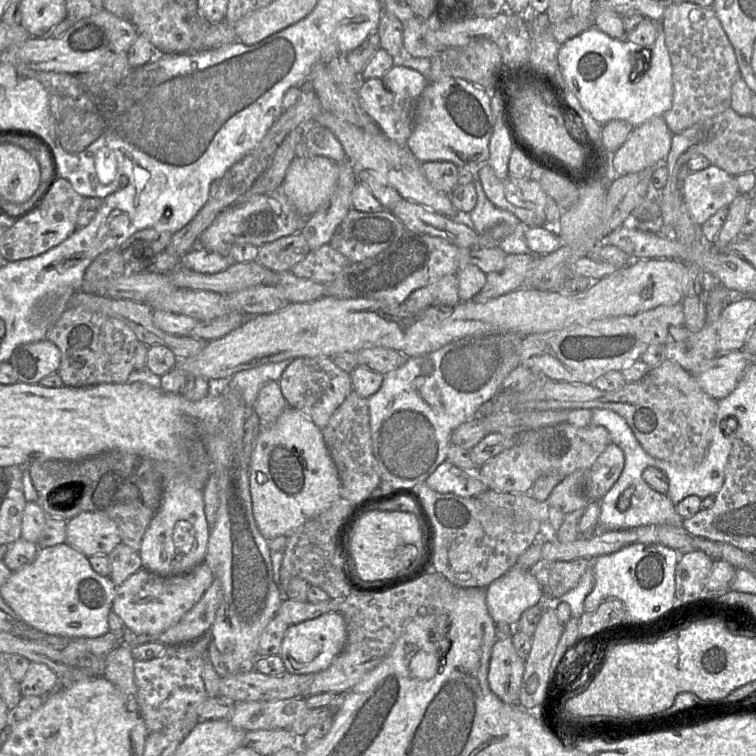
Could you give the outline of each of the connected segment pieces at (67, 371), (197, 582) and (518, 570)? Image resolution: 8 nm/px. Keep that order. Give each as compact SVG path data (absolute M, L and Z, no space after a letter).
M69 307L50 329L47 340L61 351L57 374L65 386L85 387L103 383L126 383L135 370L134 359L140 341L122 321L85 307Z
M205 562L182 575L159 576L141 568L116 587L112 611L136 634L157 635L190 610L210 587L214 575Z
M514 566L486 588L486 605L495 623L515 625L528 608L542 603L544 593L529 568Z

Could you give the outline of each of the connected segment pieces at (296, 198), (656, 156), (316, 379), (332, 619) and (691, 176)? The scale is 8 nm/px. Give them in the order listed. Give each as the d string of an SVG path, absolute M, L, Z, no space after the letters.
M325 156L295 157L287 169L281 192L308 219L329 199L338 177L338 163Z
M661 116L653 117L643 124L635 127L626 142L612 155L612 166L616 176L624 176L640 172L655 165L660 160L666 160L672 143L673 133L669 130Z
M330 357L296 358L278 382L288 406L302 412L320 430L327 426L332 414L352 391L350 374L338 368Z
M339 612L290 625L282 641L279 656L290 674L313 674L327 669L343 650L347 640L346 623Z
M715 165L689 173L682 187L682 197L696 225L702 225L718 210L729 206L739 195L735 176Z

